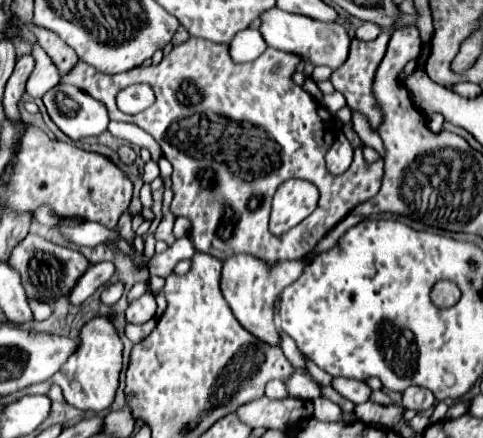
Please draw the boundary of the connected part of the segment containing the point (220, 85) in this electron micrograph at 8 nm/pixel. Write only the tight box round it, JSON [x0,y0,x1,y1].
[62,38,384,260]

